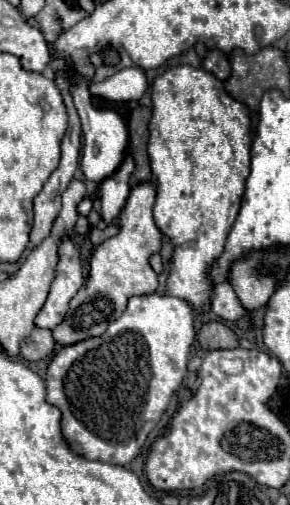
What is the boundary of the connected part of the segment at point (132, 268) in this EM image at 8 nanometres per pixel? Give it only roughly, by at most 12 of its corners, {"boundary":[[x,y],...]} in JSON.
{"boundary":[[155,188],[131,190],[119,234],[55,326],[59,346],[105,334],[131,296],[157,292]]}

